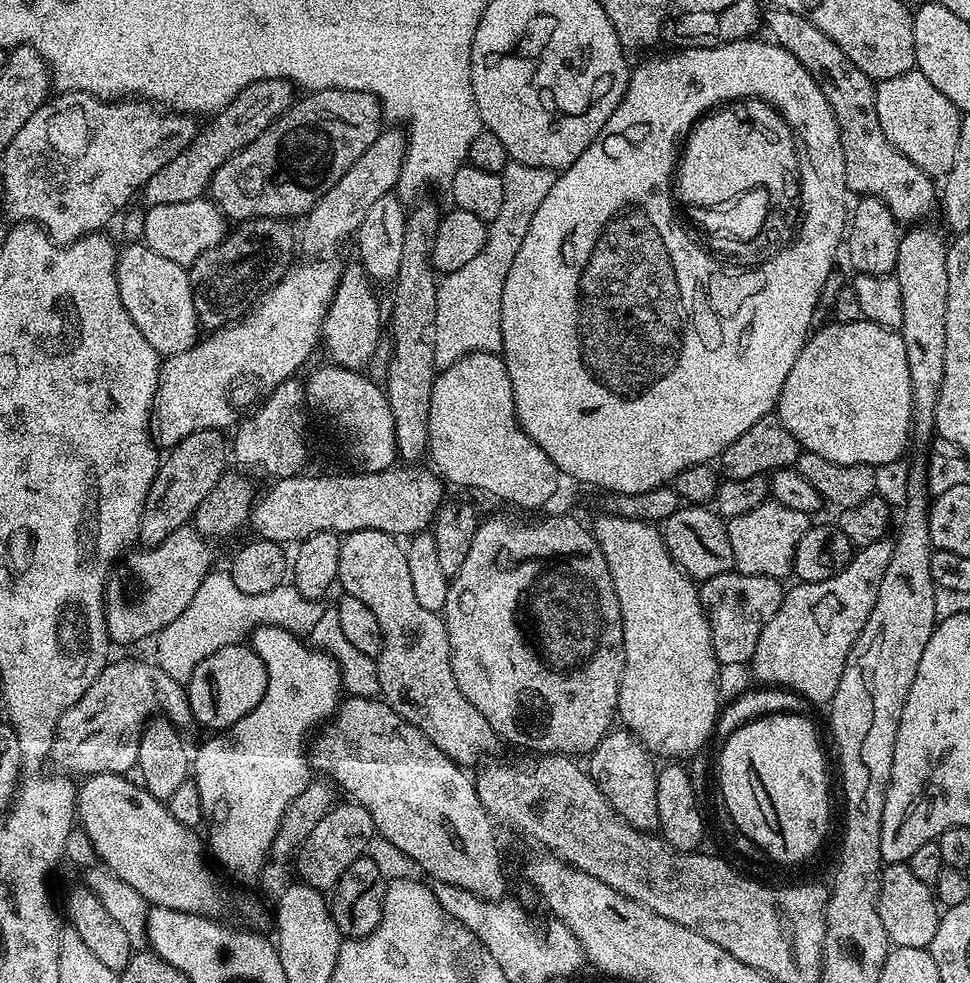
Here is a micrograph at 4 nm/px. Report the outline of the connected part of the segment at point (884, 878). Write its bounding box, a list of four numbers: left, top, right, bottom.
[878,863,941,948]

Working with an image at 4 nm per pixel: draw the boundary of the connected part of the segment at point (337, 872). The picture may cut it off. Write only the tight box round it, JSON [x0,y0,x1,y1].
[294,803,374,894]

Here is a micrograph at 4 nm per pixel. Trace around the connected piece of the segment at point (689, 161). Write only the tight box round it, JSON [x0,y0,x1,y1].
[676,100,799,208]

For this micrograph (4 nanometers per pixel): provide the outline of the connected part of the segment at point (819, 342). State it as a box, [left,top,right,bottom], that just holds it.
[774,318,912,469]

